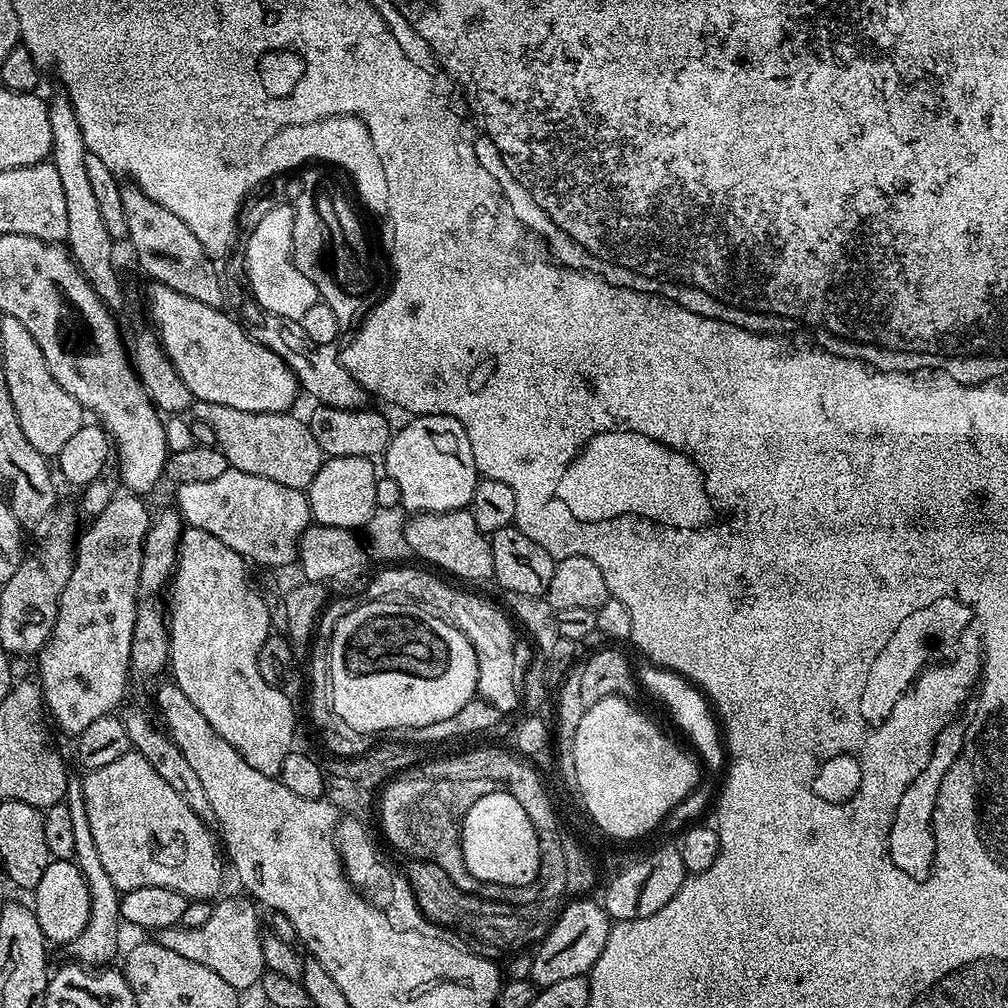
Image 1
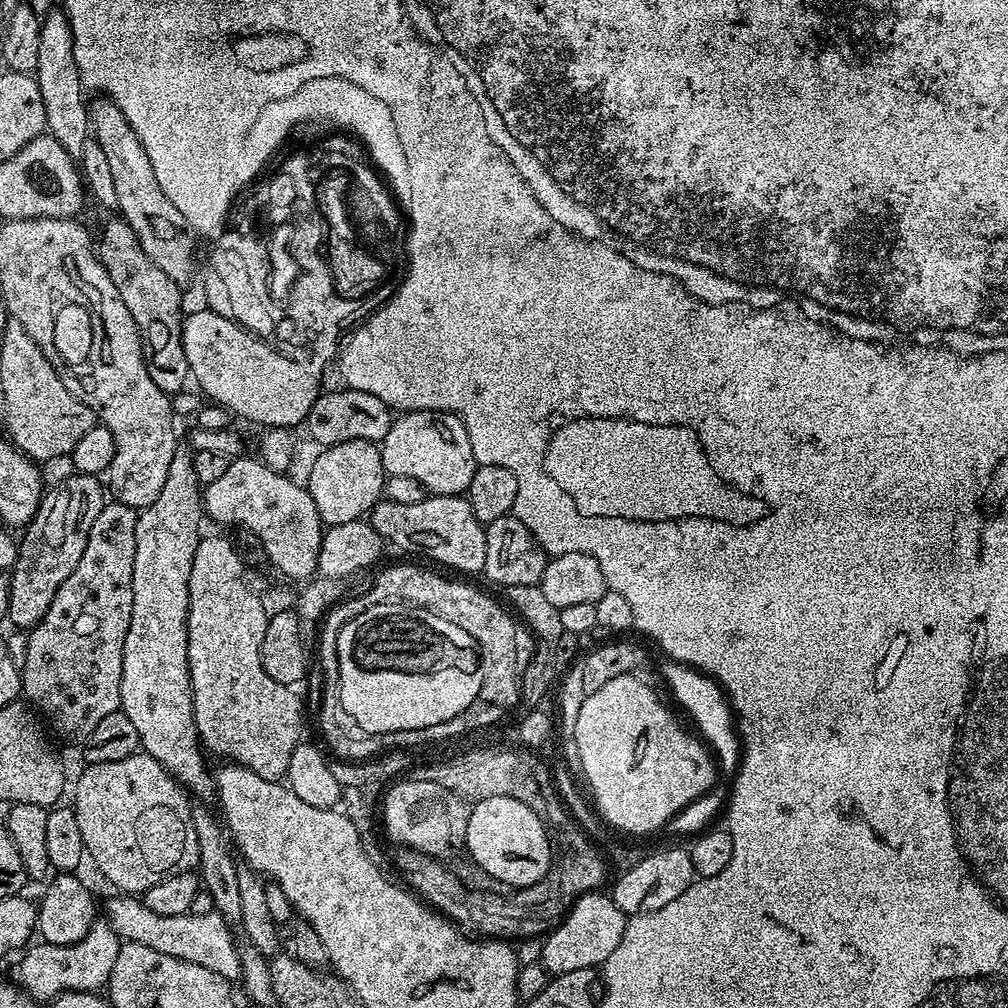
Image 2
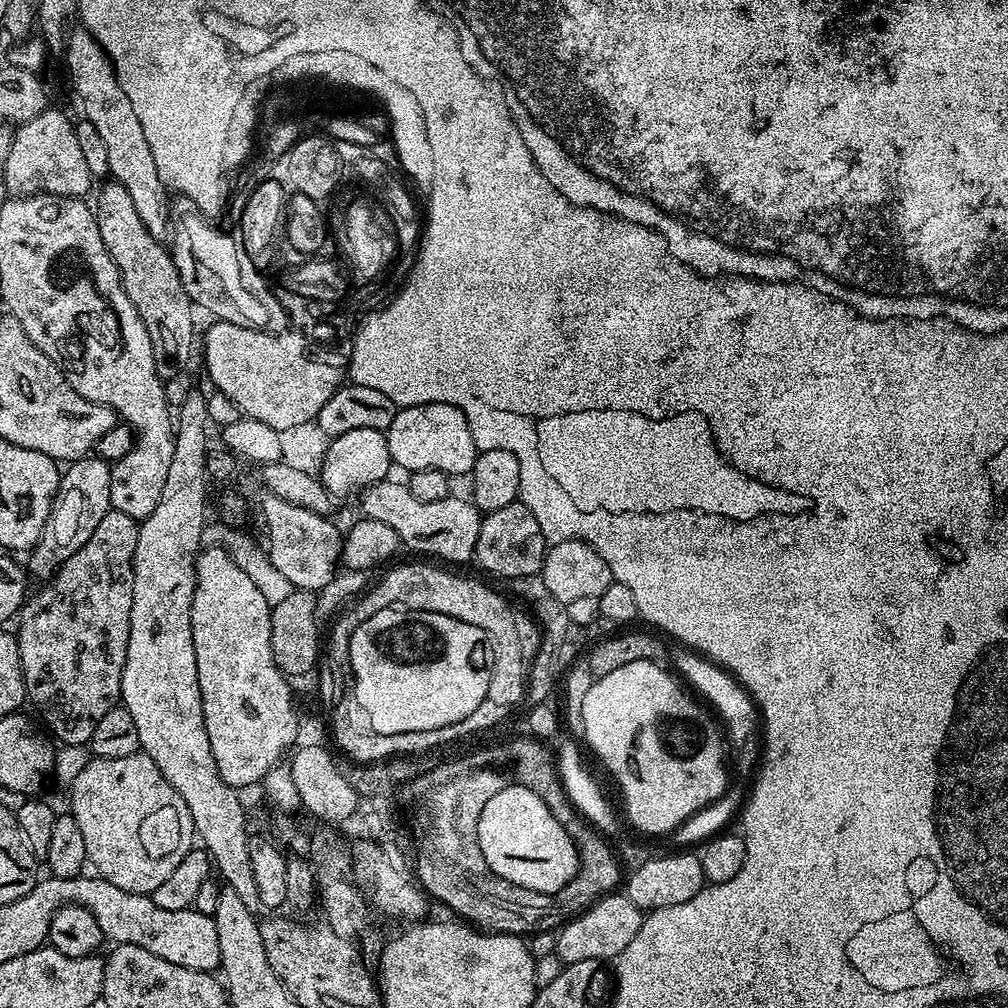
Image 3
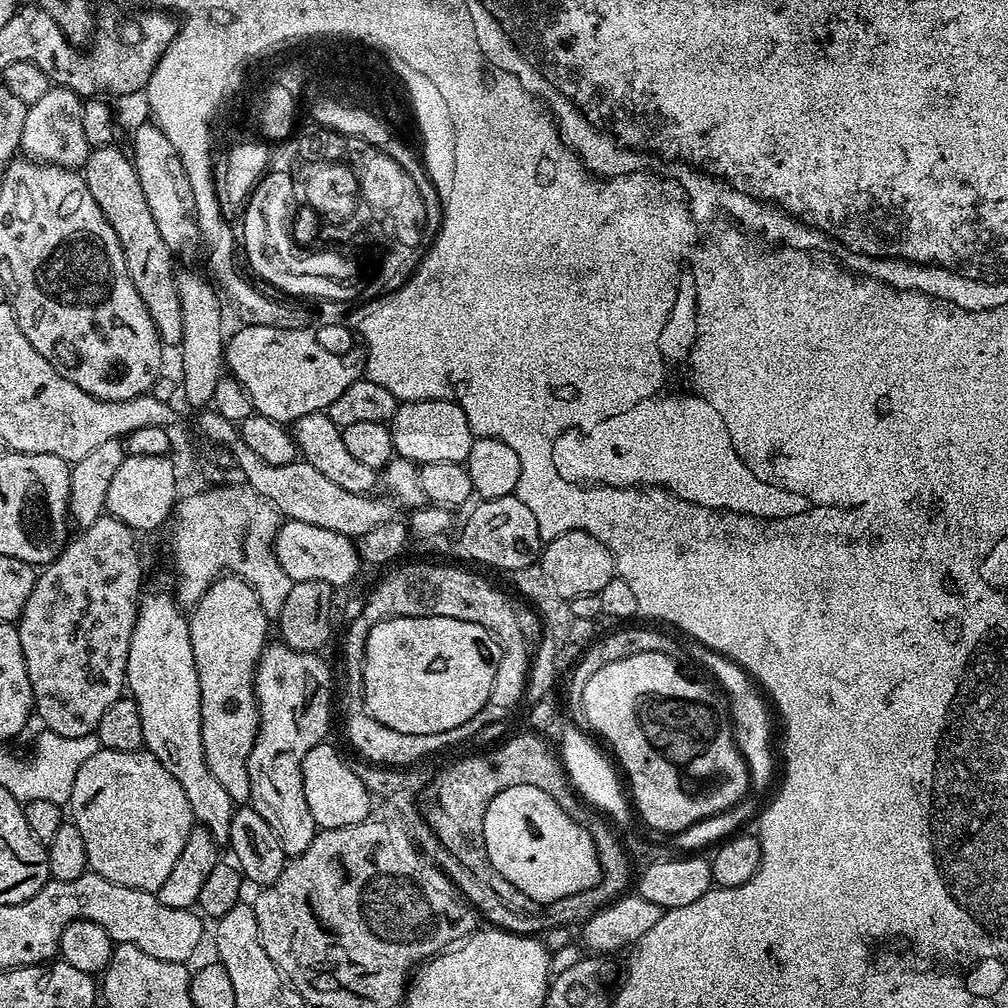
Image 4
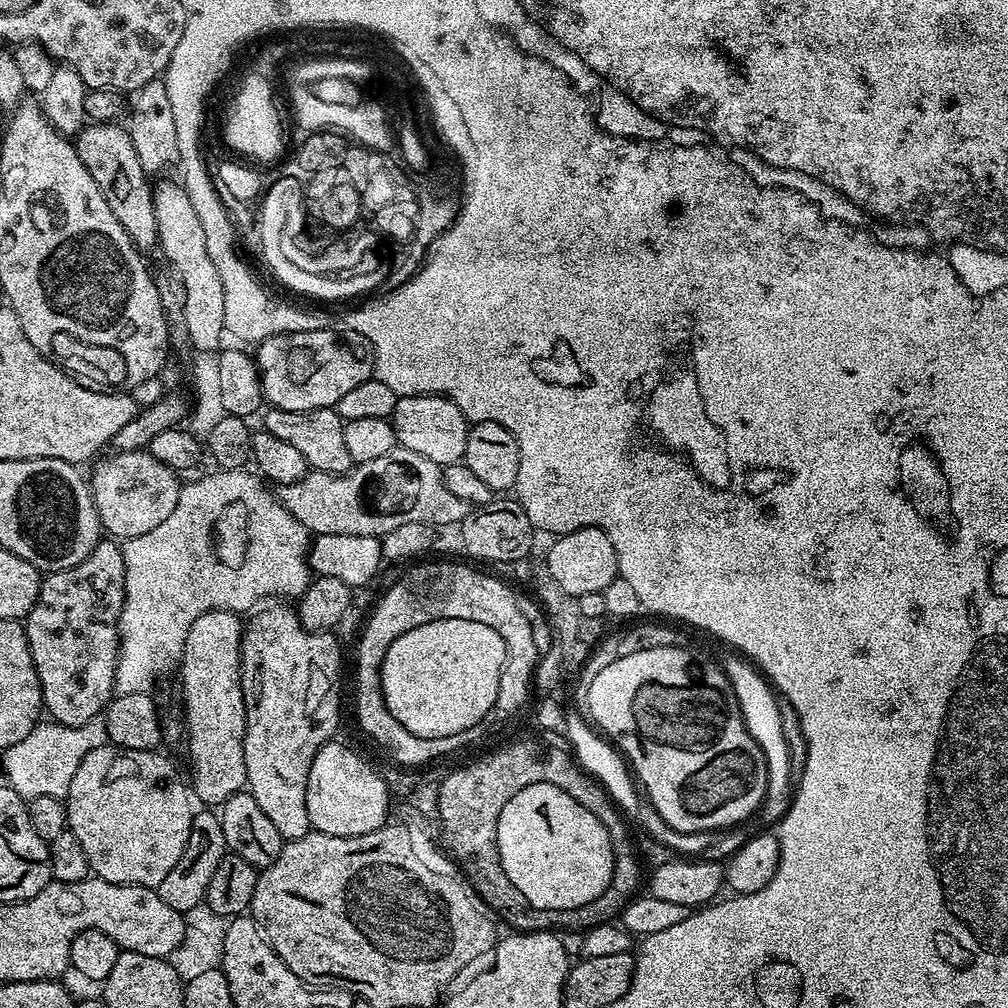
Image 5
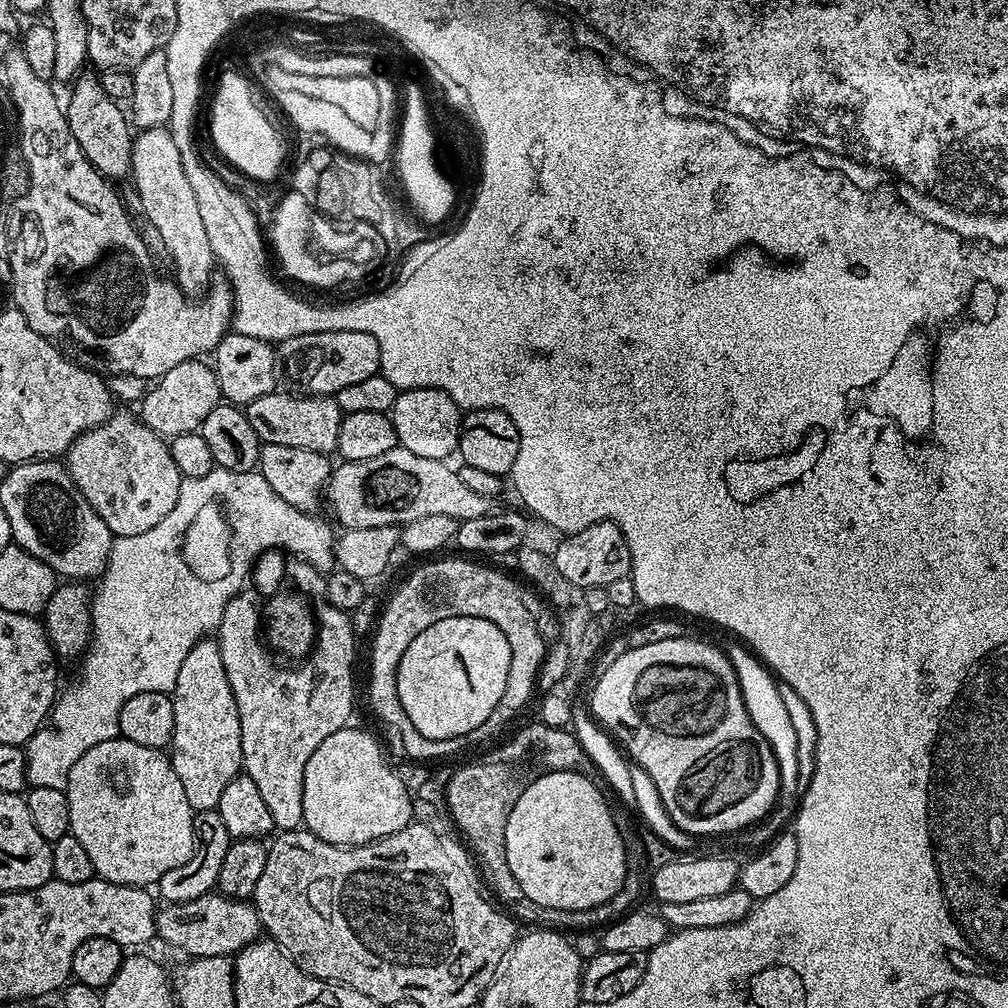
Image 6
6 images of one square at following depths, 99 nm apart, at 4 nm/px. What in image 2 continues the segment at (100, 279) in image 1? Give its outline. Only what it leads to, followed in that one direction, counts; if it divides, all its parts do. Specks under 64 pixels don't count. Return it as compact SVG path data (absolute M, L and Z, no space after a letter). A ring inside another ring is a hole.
M52 10L40 21L42 38L38 41L38 66L34 73L38 82L38 90L42 90L42 106L46 106L46 132L58 142L62 142L62 150L74 158L79 158L86 142L90 139L92 127L88 117L89 101L84 100L86 89L78 74L78 62L74 62L74 38L67 14L63 10Z

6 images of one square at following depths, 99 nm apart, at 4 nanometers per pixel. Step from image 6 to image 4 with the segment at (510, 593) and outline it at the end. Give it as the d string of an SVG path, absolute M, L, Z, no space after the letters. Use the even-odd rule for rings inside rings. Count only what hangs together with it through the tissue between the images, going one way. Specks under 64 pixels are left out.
M408 564L393 576L386 577L369 594L364 609L353 618L344 636L342 652L352 652L352 672L356 672L356 668L364 668L364 647L370 630L378 626L378 622L399 616L458 618L482 626L500 648L490 703L512 710L516 703L525 699L530 669L528 640L507 594L495 588L486 577L467 572L464 568L451 568L448 564Z

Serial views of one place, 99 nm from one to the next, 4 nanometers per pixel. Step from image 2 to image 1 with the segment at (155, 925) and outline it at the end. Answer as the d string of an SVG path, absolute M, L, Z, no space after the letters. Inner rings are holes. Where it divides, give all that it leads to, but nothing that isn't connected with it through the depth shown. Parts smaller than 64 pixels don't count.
M243 895L226 896L212 904L210 919L203 926L162 928L155 933L154 940L166 946L166 950L174 950L174 954L182 954L182 958L190 958L190 962L202 962L202 966L214 970L218 978L230 982L230 986L237 990L255 989L266 971L262 958L264 936L260 932L262 916L260 920L256 913L257 905L251 899Z

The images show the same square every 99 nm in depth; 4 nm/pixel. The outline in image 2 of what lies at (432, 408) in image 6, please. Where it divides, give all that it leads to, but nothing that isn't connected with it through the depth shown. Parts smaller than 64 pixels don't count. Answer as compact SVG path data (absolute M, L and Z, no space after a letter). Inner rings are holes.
M405 412L392 421L386 438L379 441L382 466L388 476L407 474L433 496L459 496L467 493L470 478L478 467L466 426L453 412Z

